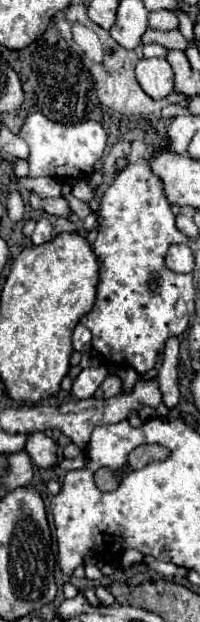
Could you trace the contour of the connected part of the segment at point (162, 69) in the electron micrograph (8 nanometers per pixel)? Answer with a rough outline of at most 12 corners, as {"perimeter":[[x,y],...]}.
{"perimeter":[[141,59],[141,89],[153,99],[173,93],[173,69],[165,59]]}

